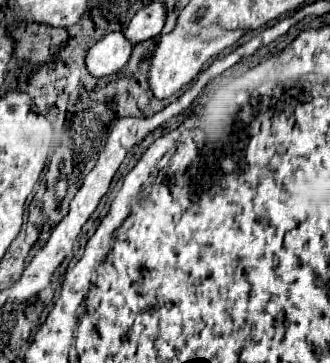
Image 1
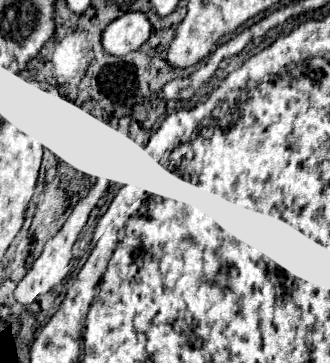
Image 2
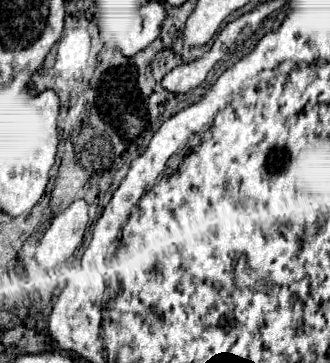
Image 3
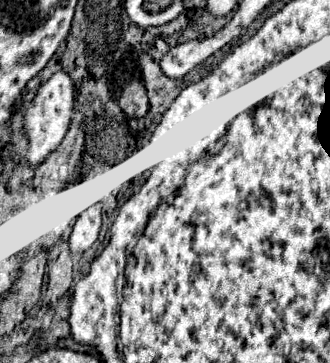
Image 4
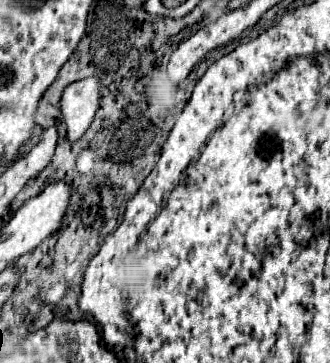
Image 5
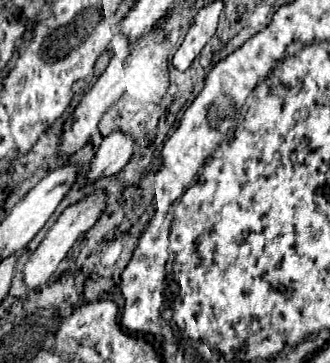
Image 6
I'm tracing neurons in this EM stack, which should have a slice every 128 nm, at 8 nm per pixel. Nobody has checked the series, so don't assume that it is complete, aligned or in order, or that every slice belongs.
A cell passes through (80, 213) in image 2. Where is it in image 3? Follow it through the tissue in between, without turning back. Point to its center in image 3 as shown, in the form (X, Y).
(65, 234)

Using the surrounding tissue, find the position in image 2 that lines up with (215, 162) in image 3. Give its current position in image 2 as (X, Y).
(230, 146)

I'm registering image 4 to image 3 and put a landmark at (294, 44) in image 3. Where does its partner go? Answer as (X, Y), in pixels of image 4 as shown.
(294, 34)

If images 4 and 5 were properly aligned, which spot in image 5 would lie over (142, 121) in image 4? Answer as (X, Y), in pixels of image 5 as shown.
(148, 130)

